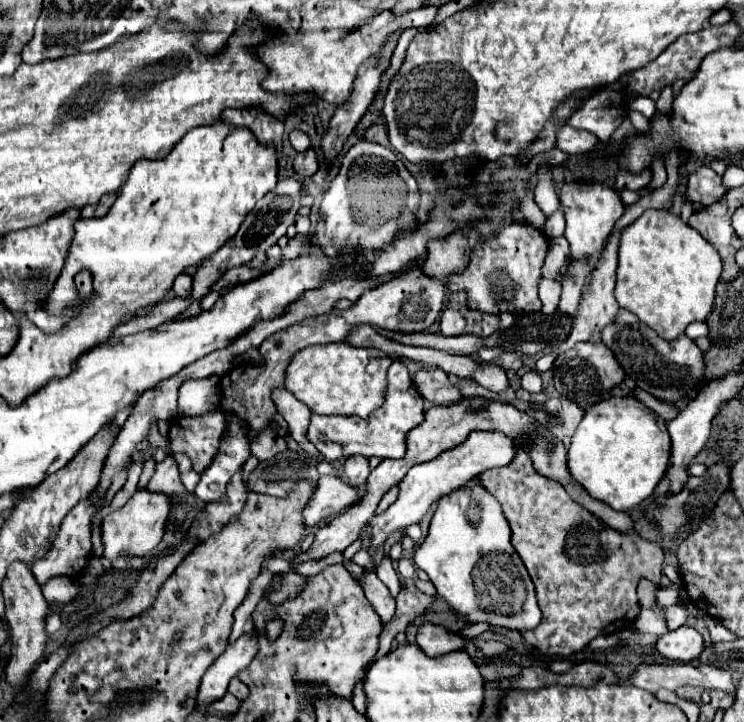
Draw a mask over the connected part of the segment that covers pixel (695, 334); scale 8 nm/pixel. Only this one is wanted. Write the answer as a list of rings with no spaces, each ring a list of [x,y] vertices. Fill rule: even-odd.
[[[695,322],[695,324],[691,324],[689,328],[687,328],[687,332],[685,332],[691,340],[695,340],[695,338],[699,338],[699,336],[709,336],[709,326],[705,324],[705,322]]]

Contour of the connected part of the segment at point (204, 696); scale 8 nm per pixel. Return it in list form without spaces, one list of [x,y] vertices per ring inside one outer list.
[[[257,632],[239,636],[233,644],[227,644],[225,652],[213,660],[209,670],[201,678],[197,704],[205,700],[219,700],[227,692],[229,680],[243,670],[257,654]]]

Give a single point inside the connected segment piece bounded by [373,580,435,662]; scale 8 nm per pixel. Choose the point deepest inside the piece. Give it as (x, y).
(411, 603)

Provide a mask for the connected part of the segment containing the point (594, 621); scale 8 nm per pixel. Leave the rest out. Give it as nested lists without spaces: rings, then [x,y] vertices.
[[[517,450],[509,466],[485,470],[485,474],[479,474],[475,482],[485,486],[485,490],[489,490],[489,494],[493,494],[501,502],[503,514],[511,528],[513,548],[521,556],[535,584],[537,602],[543,612],[543,618],[537,628],[523,632],[523,638],[531,646],[535,646],[539,652],[549,656],[567,656],[569,650],[571,652],[583,650],[599,634],[609,636],[619,632],[625,624],[625,616],[627,616],[627,628],[631,628],[631,624],[635,622],[641,610],[637,606],[637,594],[635,594],[639,580],[641,578],[661,580],[661,568],[663,568],[661,546],[643,540],[639,534],[625,536],[615,528],[599,522],[599,518],[587,508],[579,506],[559,482],[553,482],[537,474],[531,466],[529,456],[523,450]]]

